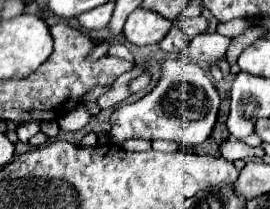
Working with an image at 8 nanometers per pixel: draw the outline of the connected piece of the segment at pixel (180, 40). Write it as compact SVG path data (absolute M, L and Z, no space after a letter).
M170 29L170 33L160 41L160 47L166 53L184 55L186 49L188 49L188 39L186 39L186 35L180 29Z

